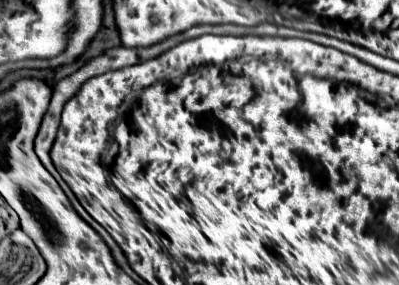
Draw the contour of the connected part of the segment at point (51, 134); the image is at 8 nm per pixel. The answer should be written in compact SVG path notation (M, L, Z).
M46 113L44 115L44 121L42 121L42 127L38 131L38 137L36 137L36 155L40 157L40 161L44 163L44 167L56 177L56 181L62 185L62 177L60 173L56 171L52 159L50 159L50 147L56 139L56 133L58 133L58 127L60 127L60 113Z

